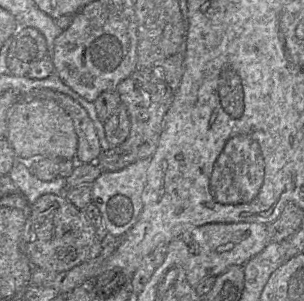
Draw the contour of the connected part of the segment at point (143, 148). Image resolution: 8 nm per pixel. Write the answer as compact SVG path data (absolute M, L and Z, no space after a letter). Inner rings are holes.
M179 51L155 63L154 67L136 69L117 85L116 92L128 111L130 132L123 143L102 151L98 156L95 163L102 172L119 171L133 162L152 157L159 142L164 117L182 80L184 58L184 51Z

